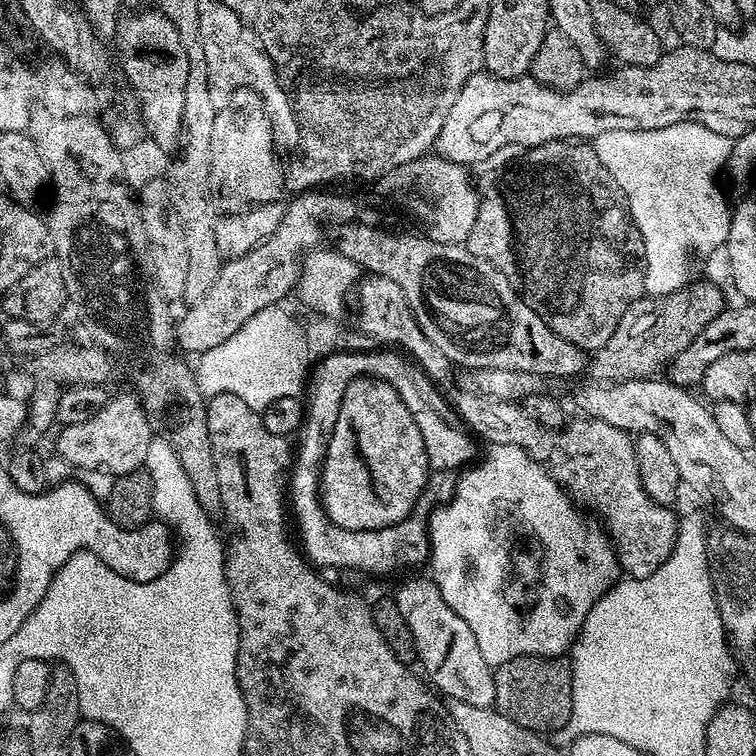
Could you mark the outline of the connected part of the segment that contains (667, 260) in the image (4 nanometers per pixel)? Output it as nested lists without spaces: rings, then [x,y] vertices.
[[[683,120],[674,126],[662,126],[662,130],[610,130],[610,134],[598,134],[594,141],[594,147],[598,158],[602,158],[602,166],[610,170],[614,182],[624,192],[624,198],[628,201],[628,212],[632,215],[632,221],[636,223],[636,228],[642,234],[642,246],[644,247],[644,290],[650,296],[665,296],[679,292],[681,288],[689,283],[688,275],[692,272],[692,267],[696,264],[696,256],[708,256],[711,252],[716,252],[725,247],[730,234],[730,222],[732,221],[732,208],[726,197],[720,193],[720,188],[716,185],[716,175],[721,175],[722,169],[727,165],[730,158],[733,137],[714,134],[714,130],[706,130],[693,120]]]

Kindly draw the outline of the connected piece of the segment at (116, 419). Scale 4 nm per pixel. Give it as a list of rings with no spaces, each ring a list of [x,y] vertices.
[[[128,392],[121,396],[113,395],[106,406],[94,414],[94,418],[63,425],[59,429],[60,437],[56,440],[59,459],[65,460],[73,469],[106,470],[114,478],[144,467],[154,433],[140,397]]]

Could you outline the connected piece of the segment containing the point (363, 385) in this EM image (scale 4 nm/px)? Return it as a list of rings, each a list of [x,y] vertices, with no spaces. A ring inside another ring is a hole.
[[[359,376],[346,387],[340,402],[337,421],[330,434],[324,464],[320,474],[320,499],[326,514],[336,524],[347,525],[348,516],[340,508],[352,508],[350,528],[354,531],[378,530],[400,524],[417,507],[424,481],[426,446],[414,422],[408,401],[399,397],[392,385],[372,376]]]

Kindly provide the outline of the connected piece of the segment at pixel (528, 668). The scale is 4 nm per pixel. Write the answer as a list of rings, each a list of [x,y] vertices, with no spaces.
[[[567,655],[510,658],[510,662],[495,665],[494,694],[496,711],[510,722],[518,722],[518,726],[537,734],[563,733],[574,706],[571,659]]]

